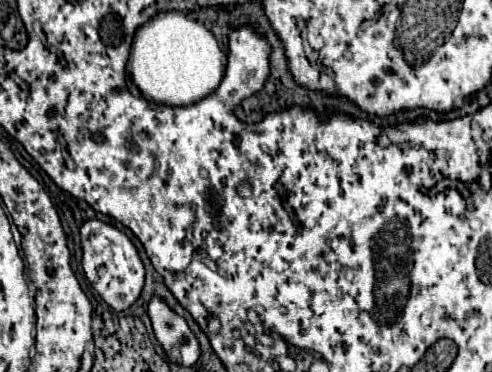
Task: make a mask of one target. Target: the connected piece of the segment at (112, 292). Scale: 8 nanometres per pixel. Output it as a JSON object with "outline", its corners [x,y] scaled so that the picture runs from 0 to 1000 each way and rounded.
{"outline":[[[177,591],[165,613],[165,661],[169,661],[169,726],[185,769],[230,833],[262,828],[278,806],[295,753],[295,720],[270,651],[250,624],[222,602],[209,602],[205,591]]]}

